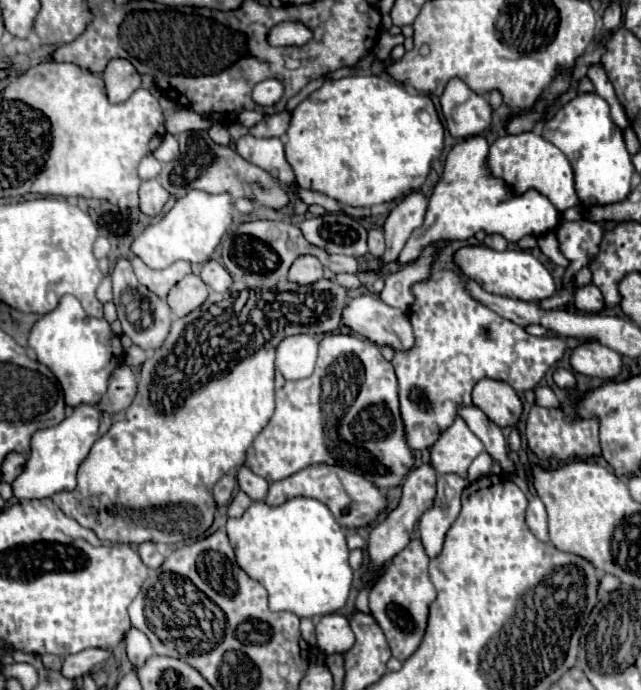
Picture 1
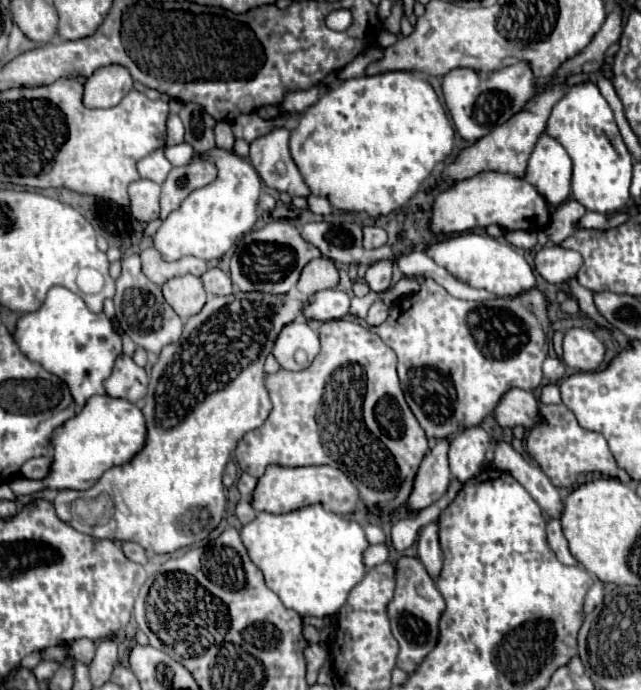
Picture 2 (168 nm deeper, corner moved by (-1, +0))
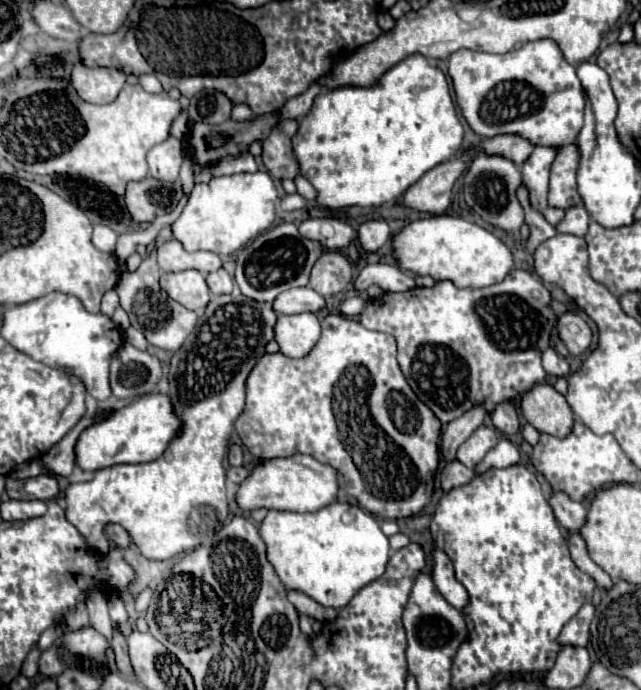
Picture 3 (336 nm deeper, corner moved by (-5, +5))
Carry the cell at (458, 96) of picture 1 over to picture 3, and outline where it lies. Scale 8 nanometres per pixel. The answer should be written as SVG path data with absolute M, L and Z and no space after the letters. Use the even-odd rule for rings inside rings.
M535 40L507 54L487 54L473 50L457 50L449 56L449 76L453 80L457 106L471 130L483 138L497 134L519 134L539 146L565 146L577 138L583 126L585 94L575 68L565 62L559 46L553 40Z

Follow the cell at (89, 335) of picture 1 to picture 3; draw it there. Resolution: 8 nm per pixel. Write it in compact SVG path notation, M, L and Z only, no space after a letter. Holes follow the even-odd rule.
M51 292L33 302L7 308L1 336L13 344L13 348L25 352L33 360L51 368L65 370L73 376L81 376L87 394L93 398L105 402L111 396L109 360L113 352L117 352L117 348L123 344L123 332L109 316L101 312L87 312L77 296Z

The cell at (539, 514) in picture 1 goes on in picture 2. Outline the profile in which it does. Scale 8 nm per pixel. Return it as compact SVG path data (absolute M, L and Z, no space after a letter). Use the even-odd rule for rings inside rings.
M551 519L547 523L547 541L551 545L551 549L555 551L557 559L563 563L563 565L579 565L577 559L571 555L569 551L569 543L563 535L563 529L561 529L561 521L559 519Z

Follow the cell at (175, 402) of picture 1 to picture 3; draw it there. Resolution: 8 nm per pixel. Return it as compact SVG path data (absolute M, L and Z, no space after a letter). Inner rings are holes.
M243 294L213 296L209 306L205 308L205 314L199 316L199 320L195 324L195 330L187 336L185 344L173 354L171 364L169 364L169 390L167 390L167 396L169 396L169 400L173 404L173 412L177 414L177 418L181 418L179 434L169 442L169 446L163 452L163 456L159 456L153 462L147 462L147 464L115 464L115 466L109 466L109 468L103 468L103 470L95 472L93 480L89 480L89 482L71 484L65 490L65 516L67 516L67 520L71 524L75 524L75 514L87 514L87 516L91 516L91 520L105 520L105 524L121 524L131 534L135 546L141 550L141 554L145 558L167 560L167 558L173 558L175 554L181 554L183 550L195 548L201 542L199 534L207 536L209 528L213 528L217 522L227 518L227 492L225 492L225 466L223 466L223 462L225 462L225 456L227 456L229 446L231 446L233 424L235 424L237 416L241 416L241 412L245 410L245 380L247 380L249 372L253 370L253 366L257 364L257 360L265 354L265 344L273 340L273 326L275 326L273 320L275 320L275 316L269 312L269 304L263 304L263 302L257 302L257 300L249 300Z

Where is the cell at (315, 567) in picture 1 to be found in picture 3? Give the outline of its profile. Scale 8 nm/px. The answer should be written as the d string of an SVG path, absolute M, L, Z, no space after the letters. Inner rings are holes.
M333 502L317 512L299 514L299 512L279 512L269 510L259 526L261 538L267 546L269 562L273 564L279 580L289 590L297 590L319 602L327 608L343 608L357 594L359 588L379 578L385 572L385 564L389 560L389 540L381 532L377 518L369 512L359 510L347 502Z

